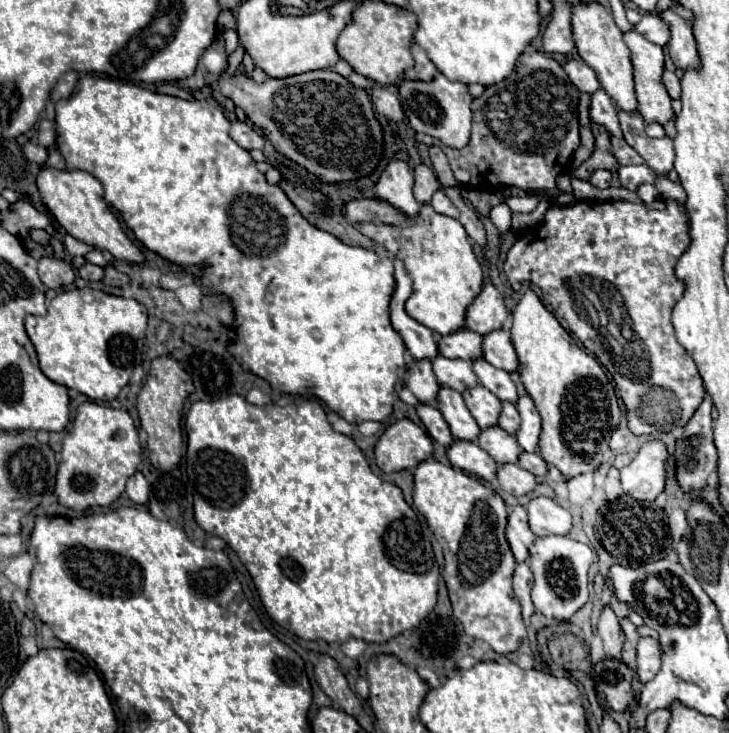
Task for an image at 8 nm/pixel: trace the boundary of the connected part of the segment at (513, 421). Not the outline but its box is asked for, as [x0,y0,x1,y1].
[499,403,521,435]

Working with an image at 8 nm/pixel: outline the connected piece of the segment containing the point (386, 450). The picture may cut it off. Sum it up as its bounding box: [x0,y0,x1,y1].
[375,419,433,473]

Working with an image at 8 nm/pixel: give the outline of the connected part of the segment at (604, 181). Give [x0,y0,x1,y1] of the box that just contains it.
[591,171,611,189]

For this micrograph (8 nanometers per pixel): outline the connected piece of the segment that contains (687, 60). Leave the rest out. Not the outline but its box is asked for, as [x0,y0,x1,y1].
[661,9,701,71]

